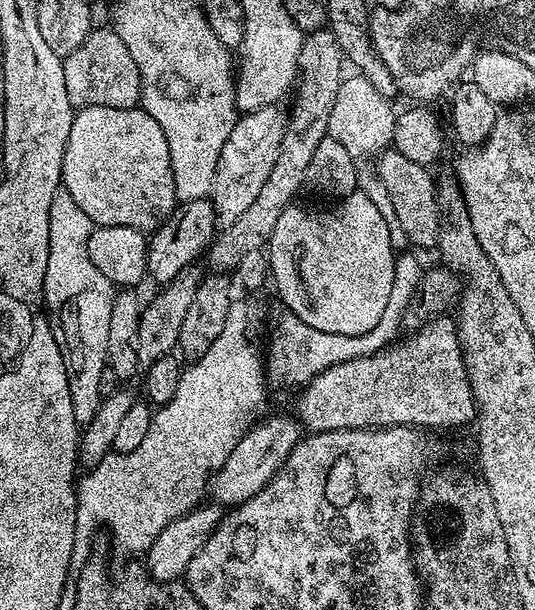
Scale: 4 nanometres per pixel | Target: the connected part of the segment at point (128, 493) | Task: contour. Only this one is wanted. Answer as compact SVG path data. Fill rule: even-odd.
M232 302L225 317L225 329L221 329L217 341L209 345L209 350L199 359L188 362L183 369L181 381L177 384L177 393L173 401L154 412L149 433L145 441L133 449L133 453L121 455L112 453L90 468L87 476L78 480L75 489L75 541L76 544L87 543L99 527L107 527L111 534L111 547L119 555L127 557L142 556L151 547L151 542L174 519L200 506L199 499L208 490L215 474L229 461L233 445L250 430L255 414L267 395L269 384L265 374L265 355L255 344L259 335L259 323L255 320L255 311L247 303Z

